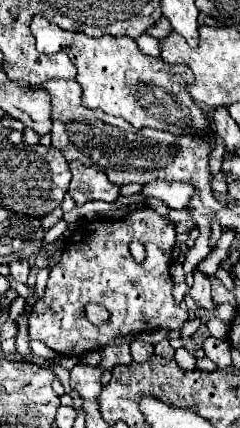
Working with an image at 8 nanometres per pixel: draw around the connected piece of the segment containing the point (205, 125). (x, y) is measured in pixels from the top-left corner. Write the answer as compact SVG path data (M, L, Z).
M35 16L31 28L35 32L39 52L53 54L57 50L65 50L71 62L77 66L77 82L83 88L85 108L121 116L135 128L155 128L171 134L193 136L207 136L213 132L207 116L187 92L187 86L193 80L187 66L169 66L161 58L143 54L137 42L129 36L89 38L83 32L61 30L43 16Z

